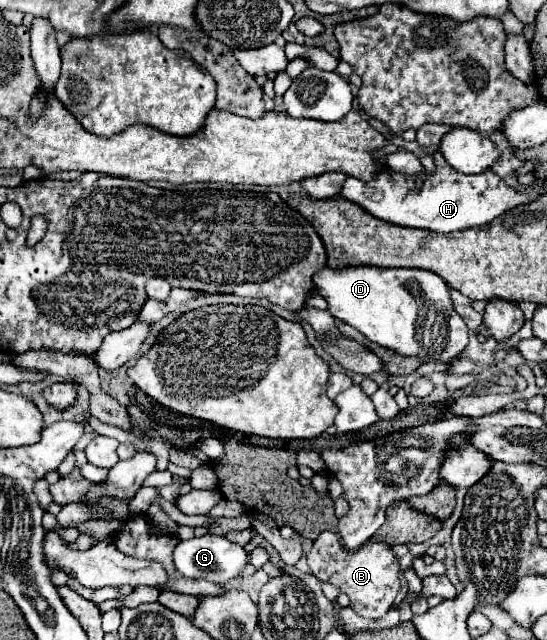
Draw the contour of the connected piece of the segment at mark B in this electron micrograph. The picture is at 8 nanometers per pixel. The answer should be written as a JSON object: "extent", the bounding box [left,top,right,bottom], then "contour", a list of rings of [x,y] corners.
{"extent":[307,531,401,619],"contour":[[[323,531],[321,537],[313,541],[311,551],[307,553],[307,565],[319,581],[331,583],[341,593],[349,595],[351,607],[359,615],[369,619],[383,617],[393,607],[393,599],[397,597],[401,587],[399,563],[391,553],[389,545],[383,545],[383,543],[365,543],[363,547],[351,551],[337,541],[335,533]]]}

